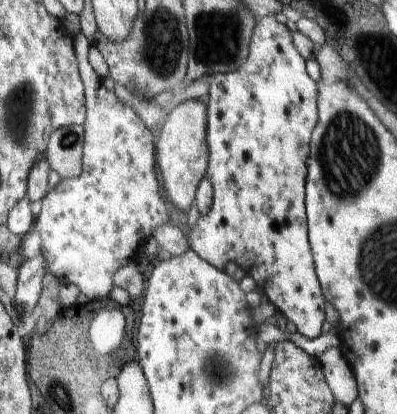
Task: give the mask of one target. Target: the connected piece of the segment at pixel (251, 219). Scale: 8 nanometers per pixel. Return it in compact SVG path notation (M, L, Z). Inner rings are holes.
M256 16L246 62L236 71L206 76L208 162L205 176L212 185L213 203L190 231L189 250L219 271L225 271L228 261L236 263L268 296L283 322L292 321L303 337L314 340L322 334L326 301L316 276L307 233L305 180L311 134L318 123L318 85L308 75L306 60L293 45L290 32L272 16Z

